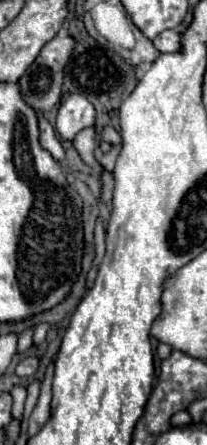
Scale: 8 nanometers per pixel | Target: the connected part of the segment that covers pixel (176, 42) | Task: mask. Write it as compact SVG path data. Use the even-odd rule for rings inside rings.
M163 31L153 45L161 51L161 53L179 53L181 51L181 39L183 39L183 31Z

